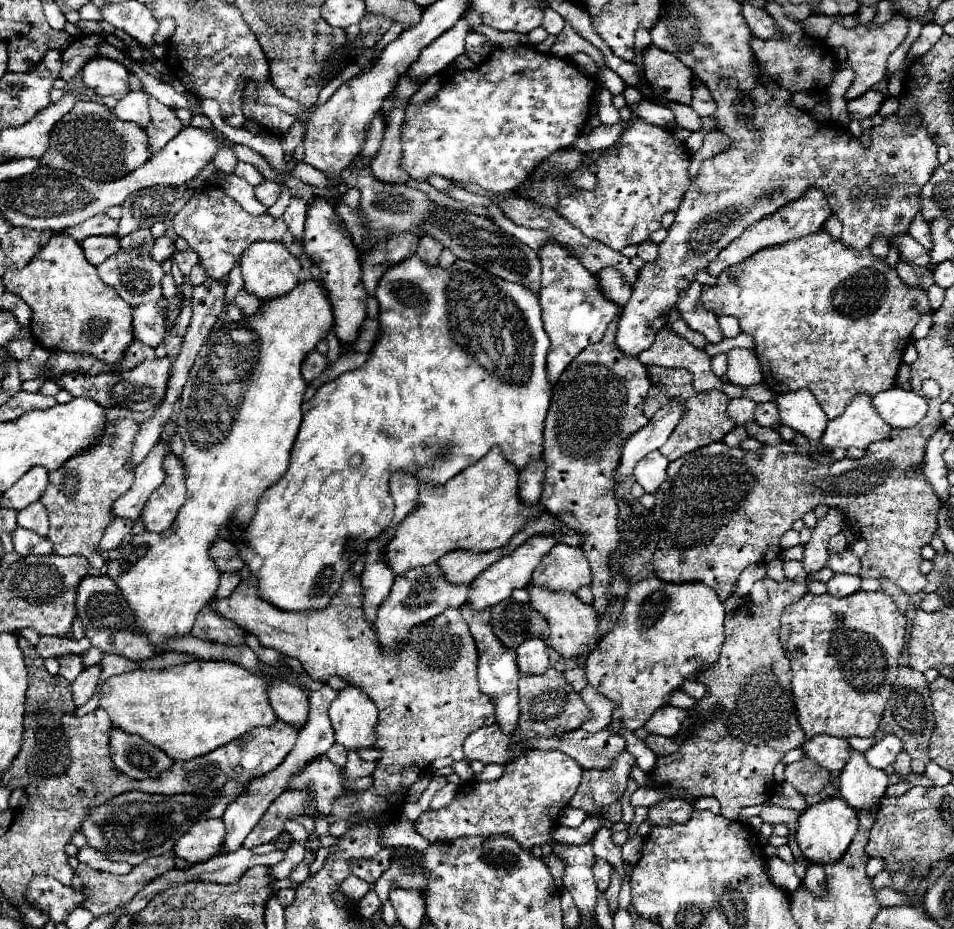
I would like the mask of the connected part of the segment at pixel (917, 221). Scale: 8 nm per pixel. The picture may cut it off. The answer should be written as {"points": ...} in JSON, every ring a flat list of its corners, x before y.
{"points":[[920,215,914,217,912,225,910,225,910,231,908,231,920,245,924,245,928,251,932,249,932,235,930,235,930,227,926,221,922,221]]}

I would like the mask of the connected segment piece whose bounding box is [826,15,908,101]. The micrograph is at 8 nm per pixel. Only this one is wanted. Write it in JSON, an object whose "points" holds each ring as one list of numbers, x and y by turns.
{"points":[[894,15,884,25,868,23,868,25,856,25,854,29,846,29,846,27,842,27,840,21,836,21,830,27,828,37,826,37,826,43,830,47,844,45,848,49,848,63,854,69,854,81,852,81,850,89,846,91,846,99,848,101,864,95,870,87,874,87,878,81,882,81,886,77,886,61,888,61,890,53,904,41,906,33,908,33,908,21,902,19,900,15]]}

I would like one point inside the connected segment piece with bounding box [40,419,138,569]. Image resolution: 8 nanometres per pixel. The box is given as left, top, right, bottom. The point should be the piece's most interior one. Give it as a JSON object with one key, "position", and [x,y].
{"position":[78,501]}

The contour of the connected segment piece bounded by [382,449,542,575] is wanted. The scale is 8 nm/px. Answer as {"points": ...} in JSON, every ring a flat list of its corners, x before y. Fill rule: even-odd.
{"points":[[492,449,486,457,466,467,444,485,420,481,418,491,418,507,396,527,382,553,394,575,436,563,444,553,458,549,472,553,500,549,524,527,528,519,542,513,538,507,528,507,518,501,518,471,508,465,498,449]]}

